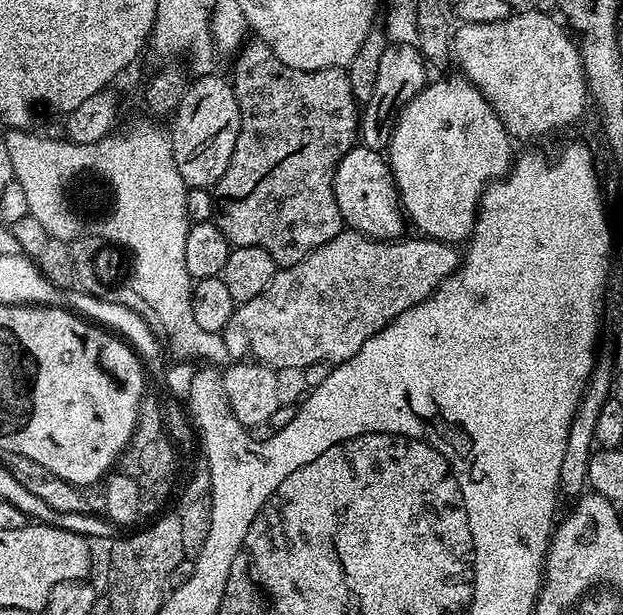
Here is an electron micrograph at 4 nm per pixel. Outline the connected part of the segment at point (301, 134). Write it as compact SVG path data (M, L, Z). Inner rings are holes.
M258 40L248 41L234 55L234 58L235 78L233 77L233 87L237 104L240 106L240 134L237 136L236 147L233 148L232 159L229 160L229 166L225 169L225 174L213 187L213 197L215 199L213 221L219 227L219 231L227 237L227 241L232 247L260 246L265 248L265 252L269 252L269 256L273 256L276 267L292 266L300 262L305 256L309 256L309 252L321 248L321 244L333 240L345 229L345 223L341 212L337 208L337 200L333 192L333 180L335 179L337 164L350 152L352 146L356 145L357 135L361 130L361 110L355 101L353 92L350 90L346 69L294 70L289 68L289 64L281 64L281 60L277 60L277 56L273 56L273 48L269 48L269 44Z

